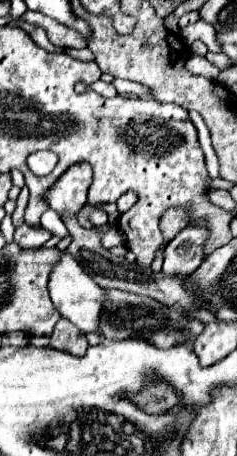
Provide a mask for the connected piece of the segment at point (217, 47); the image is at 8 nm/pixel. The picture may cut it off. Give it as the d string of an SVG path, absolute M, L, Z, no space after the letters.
M199 20L195 24L189 24L187 28L181 30L181 40L189 46L193 40L201 40L207 44L207 48L211 52L221 52L221 44L217 40L217 34L215 34L215 28L211 28L211 24Z

